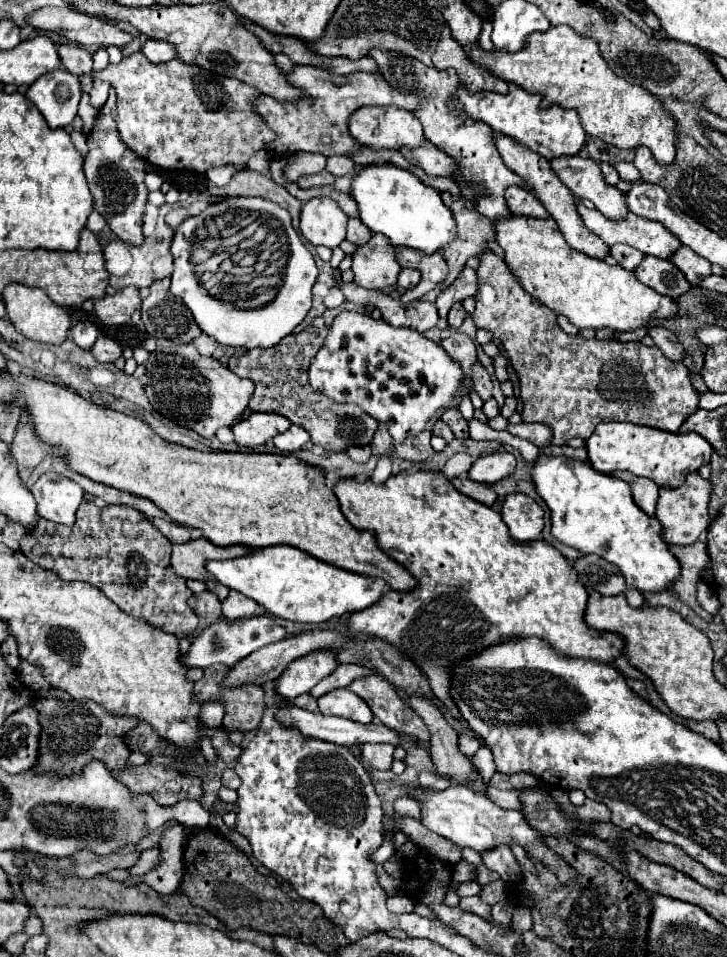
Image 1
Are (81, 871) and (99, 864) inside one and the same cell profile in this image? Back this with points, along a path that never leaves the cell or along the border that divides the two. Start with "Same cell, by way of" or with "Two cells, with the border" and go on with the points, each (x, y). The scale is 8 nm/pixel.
Same cell, by way of (90, 870)

